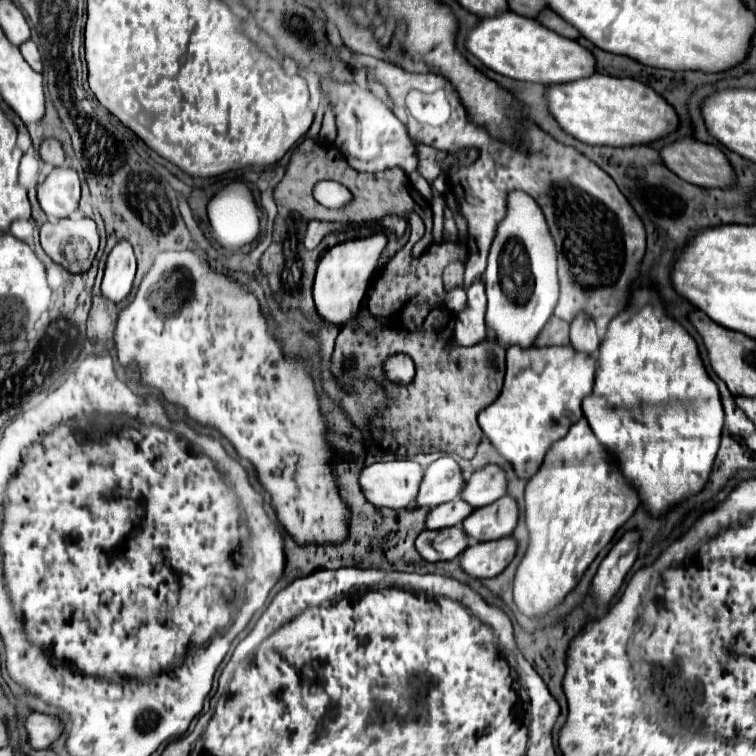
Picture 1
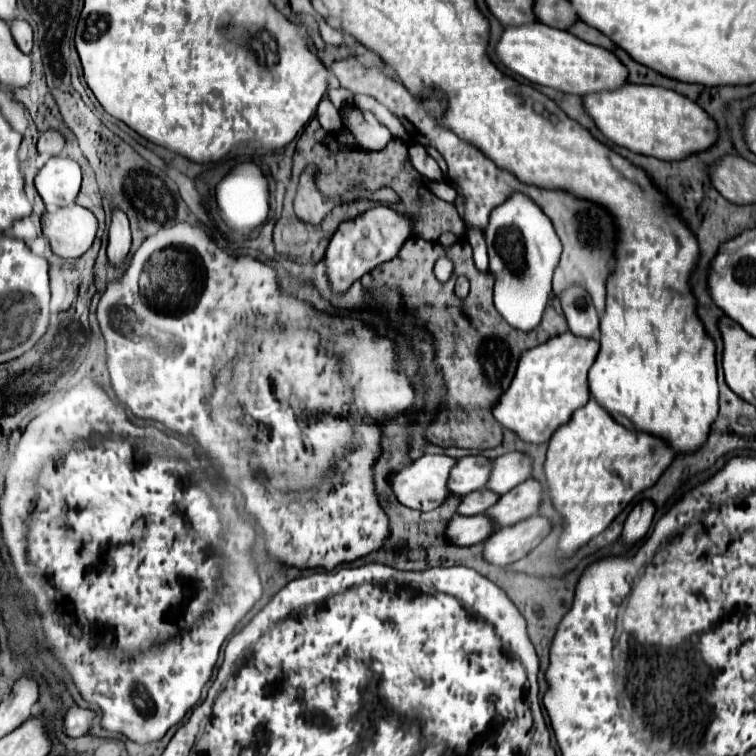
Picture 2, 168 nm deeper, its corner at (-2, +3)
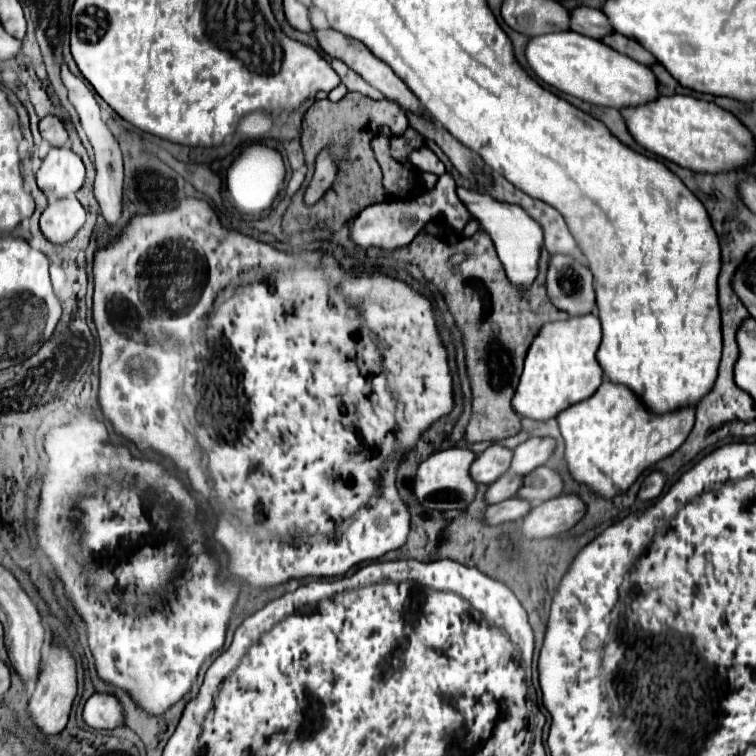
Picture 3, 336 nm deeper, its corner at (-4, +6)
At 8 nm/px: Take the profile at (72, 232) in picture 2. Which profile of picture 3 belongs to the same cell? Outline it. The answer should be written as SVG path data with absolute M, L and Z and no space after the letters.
M62 198L54 200L46 206L40 216L40 230L42 234L54 244L66 244L86 222L86 210L76 198Z

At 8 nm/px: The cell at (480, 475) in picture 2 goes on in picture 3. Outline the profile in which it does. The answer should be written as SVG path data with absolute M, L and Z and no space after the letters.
M492 444L482 454L476 456L476 460L470 466L470 476L478 480L478 484L492 484L502 474L506 474L512 460L512 450Z

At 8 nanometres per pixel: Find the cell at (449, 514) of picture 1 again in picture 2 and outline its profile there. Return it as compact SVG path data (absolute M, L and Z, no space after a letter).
M474 491L468 493L466 497L462 497L462 503L458 507L460 515L478 515L478 513L486 513L486 509L490 509L490 505L494 505L500 499L498 493L494 491Z

